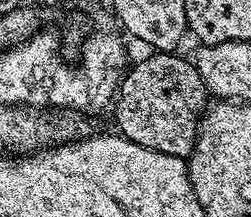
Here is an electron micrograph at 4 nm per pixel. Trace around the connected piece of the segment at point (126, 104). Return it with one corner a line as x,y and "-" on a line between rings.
149,53
146,59
126,70
120,87
117,88
113,115
117,118
116,130
136,145
159,153
171,154
177,158
188,160
197,140
199,120
207,106
205,83
201,79
196,66
185,59
180,59
177,53

